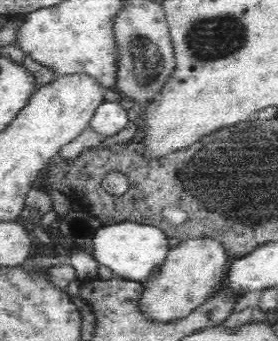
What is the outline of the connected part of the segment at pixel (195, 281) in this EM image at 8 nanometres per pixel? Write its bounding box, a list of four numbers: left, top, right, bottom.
[143,237,231,321]

